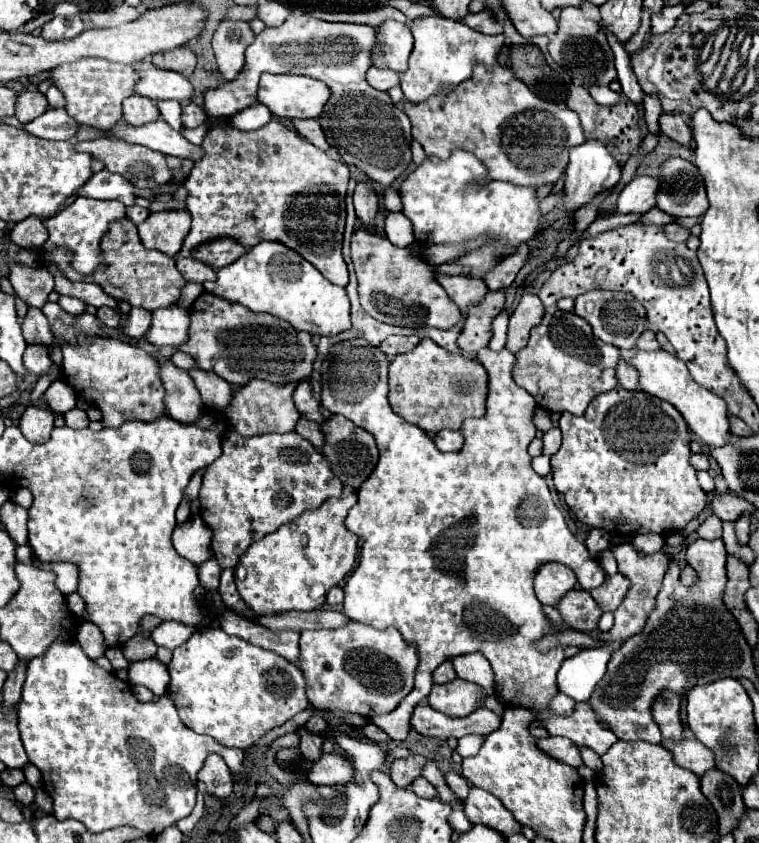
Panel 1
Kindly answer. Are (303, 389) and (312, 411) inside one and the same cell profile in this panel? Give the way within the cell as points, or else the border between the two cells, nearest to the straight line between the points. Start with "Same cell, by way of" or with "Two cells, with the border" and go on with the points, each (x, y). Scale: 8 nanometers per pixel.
Same cell, by way of (302, 405)

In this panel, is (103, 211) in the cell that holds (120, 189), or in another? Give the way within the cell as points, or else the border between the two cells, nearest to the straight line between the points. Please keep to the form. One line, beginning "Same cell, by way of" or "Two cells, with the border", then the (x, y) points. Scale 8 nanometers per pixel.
Two cells, with the border (58, 212), (65, 210), (78, 197), (94, 198), (102, 201), (119, 201), (125, 204), (126, 207)

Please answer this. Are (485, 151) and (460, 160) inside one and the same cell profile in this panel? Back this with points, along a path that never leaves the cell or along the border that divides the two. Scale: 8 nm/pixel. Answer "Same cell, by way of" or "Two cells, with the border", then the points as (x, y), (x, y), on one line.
Two cells, with the border (433, 156), (439, 160), (448, 160), (453, 150), (461, 149), (471, 152), (487, 168), (487, 175), (480, 179), (479, 183)

